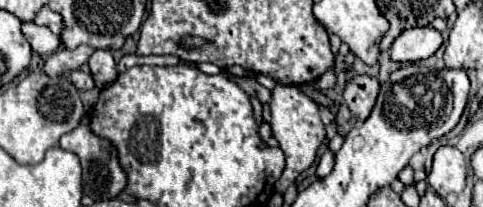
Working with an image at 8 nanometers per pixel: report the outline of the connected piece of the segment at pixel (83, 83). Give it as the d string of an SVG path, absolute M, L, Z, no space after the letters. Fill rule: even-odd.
M75 70L75 72L71 72L69 78L71 78L71 82L73 82L79 90L91 90L91 88L95 86L91 74L89 74L89 72L83 72L83 70Z

